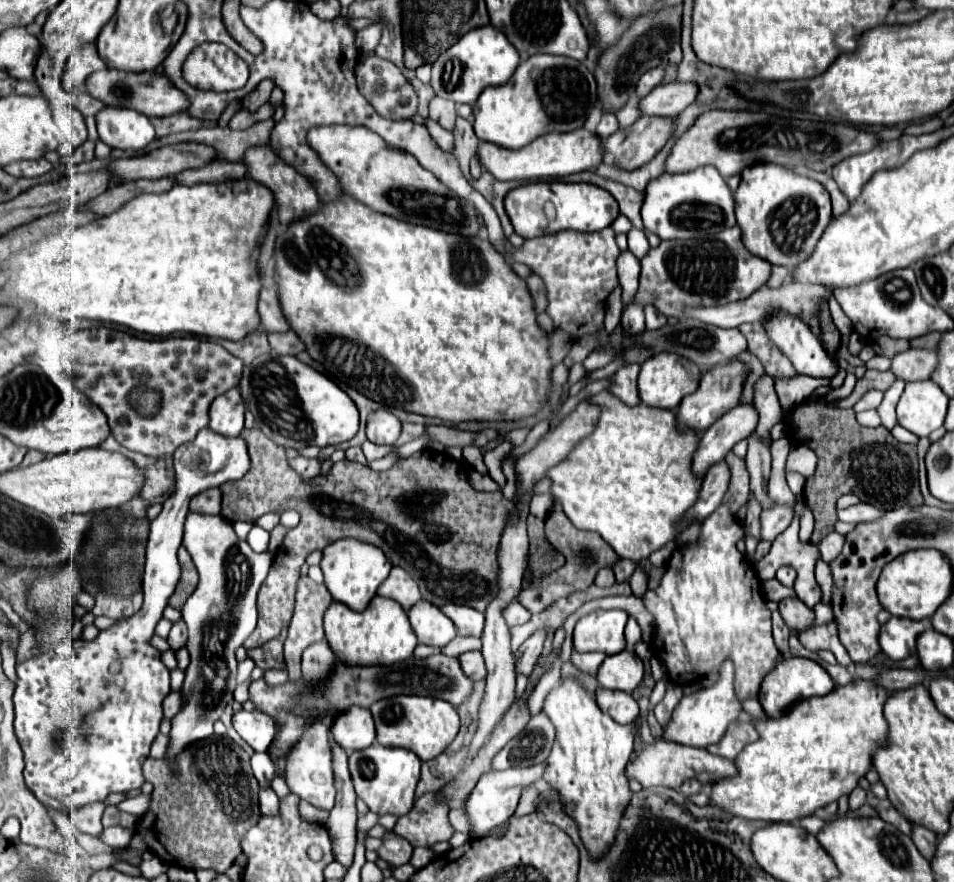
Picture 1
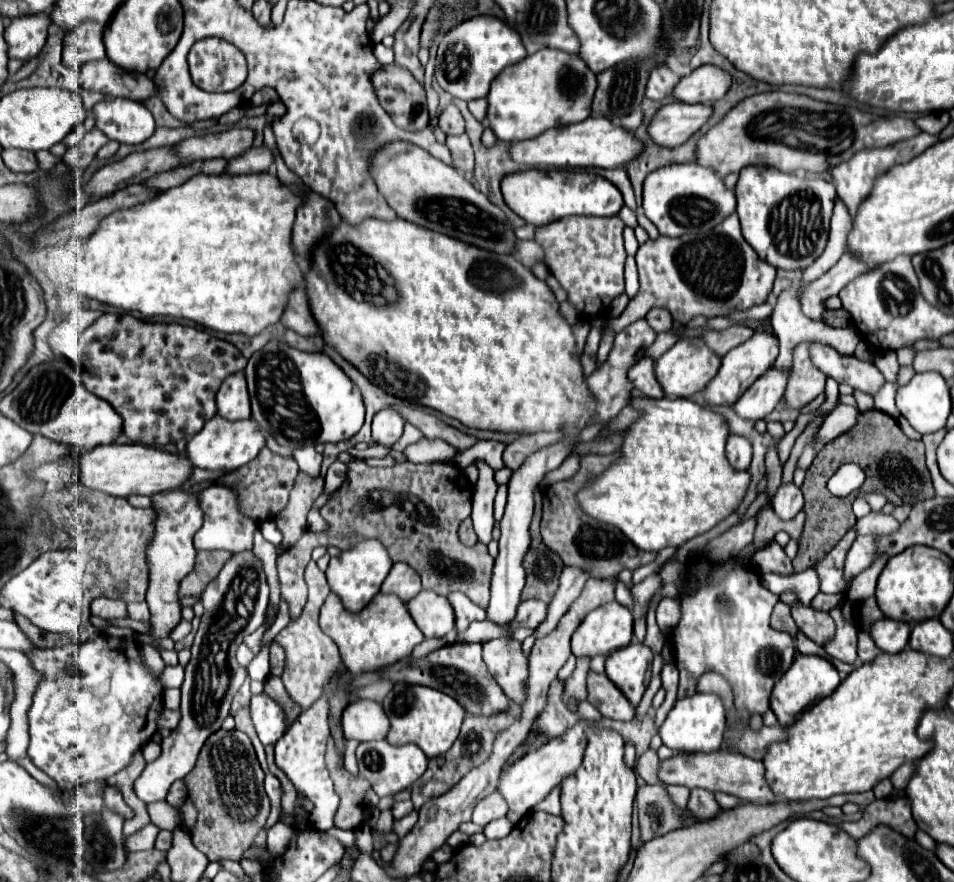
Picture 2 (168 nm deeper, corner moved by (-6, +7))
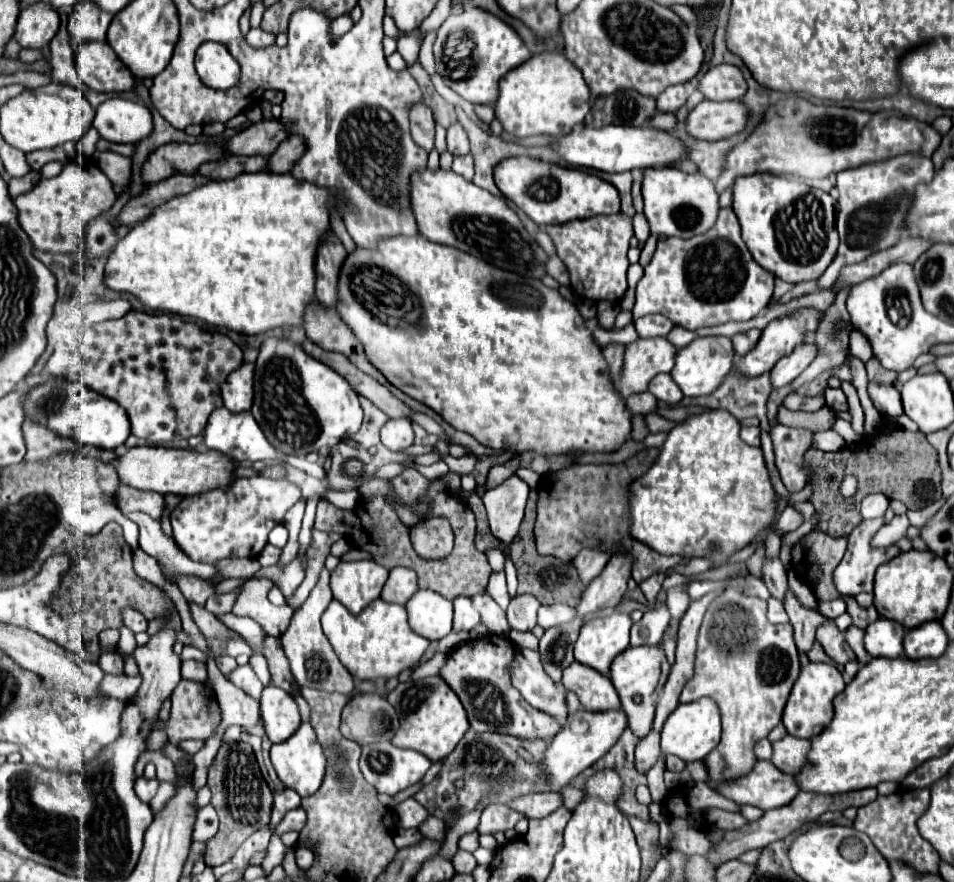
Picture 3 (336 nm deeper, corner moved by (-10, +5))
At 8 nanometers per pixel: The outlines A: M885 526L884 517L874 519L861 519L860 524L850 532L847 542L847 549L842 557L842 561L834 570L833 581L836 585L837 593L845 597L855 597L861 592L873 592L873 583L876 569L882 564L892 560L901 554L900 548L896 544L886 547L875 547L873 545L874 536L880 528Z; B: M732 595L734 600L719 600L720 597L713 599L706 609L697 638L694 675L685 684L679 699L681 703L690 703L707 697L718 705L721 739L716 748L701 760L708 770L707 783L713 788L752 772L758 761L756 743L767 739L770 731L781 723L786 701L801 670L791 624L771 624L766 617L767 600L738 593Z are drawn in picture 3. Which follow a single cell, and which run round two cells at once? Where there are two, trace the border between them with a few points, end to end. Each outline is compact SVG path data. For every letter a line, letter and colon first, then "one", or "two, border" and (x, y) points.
A: one
B: one

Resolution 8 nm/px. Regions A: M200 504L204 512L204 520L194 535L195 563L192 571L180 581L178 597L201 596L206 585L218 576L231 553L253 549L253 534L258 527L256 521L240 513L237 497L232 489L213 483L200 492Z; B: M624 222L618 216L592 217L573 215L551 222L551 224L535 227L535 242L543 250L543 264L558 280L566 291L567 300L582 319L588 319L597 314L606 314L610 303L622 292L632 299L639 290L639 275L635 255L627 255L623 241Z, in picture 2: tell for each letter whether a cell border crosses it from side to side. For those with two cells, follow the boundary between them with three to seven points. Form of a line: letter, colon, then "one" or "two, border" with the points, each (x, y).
A: two, border (195, 551), (198, 549), (218, 548), (231, 552)
B: two, border (627, 255), (624, 261), (625, 291)

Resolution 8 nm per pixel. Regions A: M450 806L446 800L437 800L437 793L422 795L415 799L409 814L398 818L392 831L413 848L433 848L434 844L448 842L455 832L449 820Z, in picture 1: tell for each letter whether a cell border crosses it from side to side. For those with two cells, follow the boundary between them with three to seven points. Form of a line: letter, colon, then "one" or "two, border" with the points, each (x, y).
A: one

